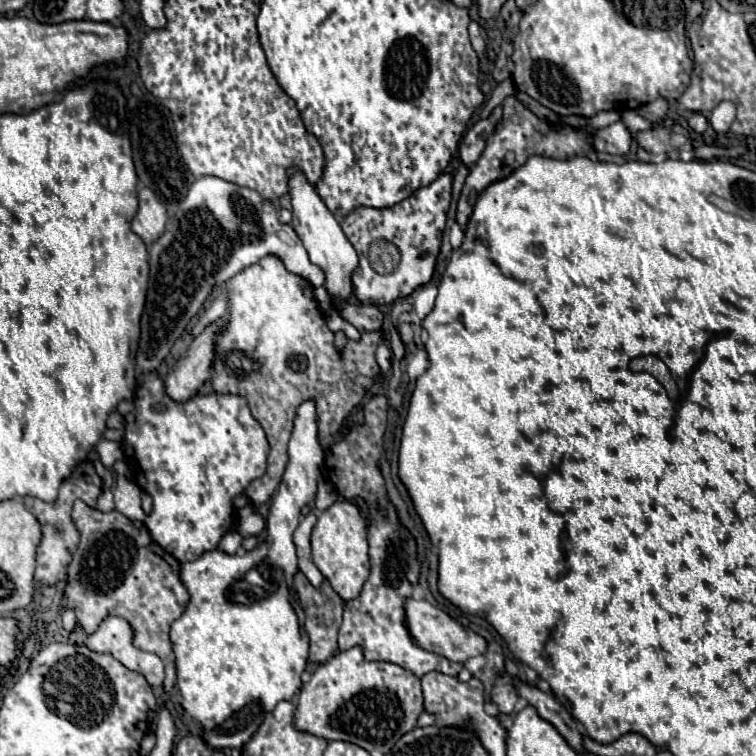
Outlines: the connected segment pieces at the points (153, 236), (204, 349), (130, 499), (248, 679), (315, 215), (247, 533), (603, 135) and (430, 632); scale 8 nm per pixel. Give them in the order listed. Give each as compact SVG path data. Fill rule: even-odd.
M151 189L139 191L139 211L131 221L131 229L145 241L153 243L165 231L167 211L157 194Z
M213 323L199 337L195 337L187 353L167 373L165 393L169 399L177 403L187 401L195 393L199 393L205 381L211 377L215 331L217 331L217 325Z
M125 477L117 479L113 495L115 495L117 511L125 513L129 519L137 519L137 521L145 519L145 513L141 509L141 489L135 483L127 481Z
M303 401L297 407L293 433L289 441L289 463L277 493L271 497L267 515L267 543L247 551L243 557L227 555L223 551L207 551L199 559L181 565L181 581L187 587L191 599L183 615L171 625L171 647L177 667L177 689L181 693L183 711L203 725L205 741L213 749L241 749L249 737L259 729L263 715L273 711L279 701L291 701L301 689L301 673L307 665L309 641L301 637L297 613L291 605L289 583L299 571L293 545L293 531L299 525L301 509L315 497L317 479L322 473L323 447L317 435L317 411L315 401ZM249 571L257 571L263 579L261 585L249 583L245 577Z
M289 169L289 195L291 195L291 203L293 203L293 229L299 235L299 239L303 241L309 259L323 269L325 273L325 289L329 293L331 299L335 299L335 309L341 311L341 305L351 297L353 293L353 283L351 283L351 275L357 269L357 253L353 249L353 245L349 243L349 239L345 237L341 225L337 223L335 215L327 209L327 205L321 201L321 197L317 195L315 187L303 177L303 173L299 169Z
M247 505L237 511L237 531L243 537L257 537L265 531L263 517L255 511L253 505Z
M617 121L609 127L603 127L599 131L595 131L595 151L607 151L613 155L625 155L631 147L631 133L625 127L623 121Z
M411 597L405 599L405 625L409 629L409 635L413 637L413 641L417 641L421 649L447 657L449 661L455 661L455 663L465 663L469 657L483 655L487 651L487 643L481 635L473 633L471 629L465 629L463 625L453 621L447 613L433 607L425 599L423 601L415 601Z

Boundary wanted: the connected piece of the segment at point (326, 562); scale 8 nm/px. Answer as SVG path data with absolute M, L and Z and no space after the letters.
M335 501L329 509L319 513L319 519L311 535L313 563L319 567L325 579L331 581L333 589L345 599L355 599L361 593L365 579L369 577L369 555L367 555L367 523L359 509L349 501Z

